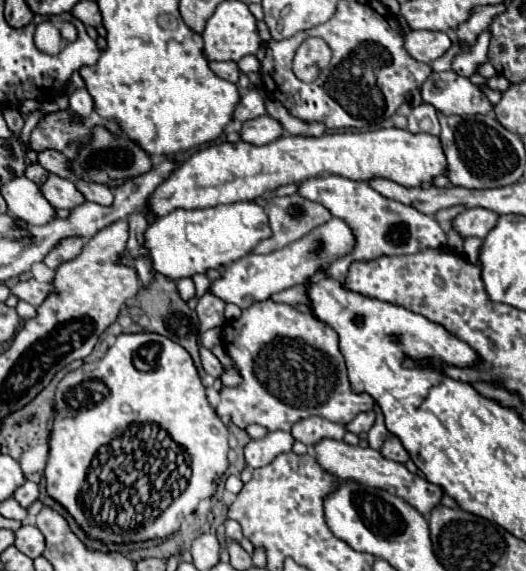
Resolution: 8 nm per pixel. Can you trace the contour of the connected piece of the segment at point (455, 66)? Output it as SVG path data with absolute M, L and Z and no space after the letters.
M482 31L472 45L462 47L462 51L452 61L452 71L456 71L462 77L472 77L482 63L488 63L490 39L492 39L492 33Z

